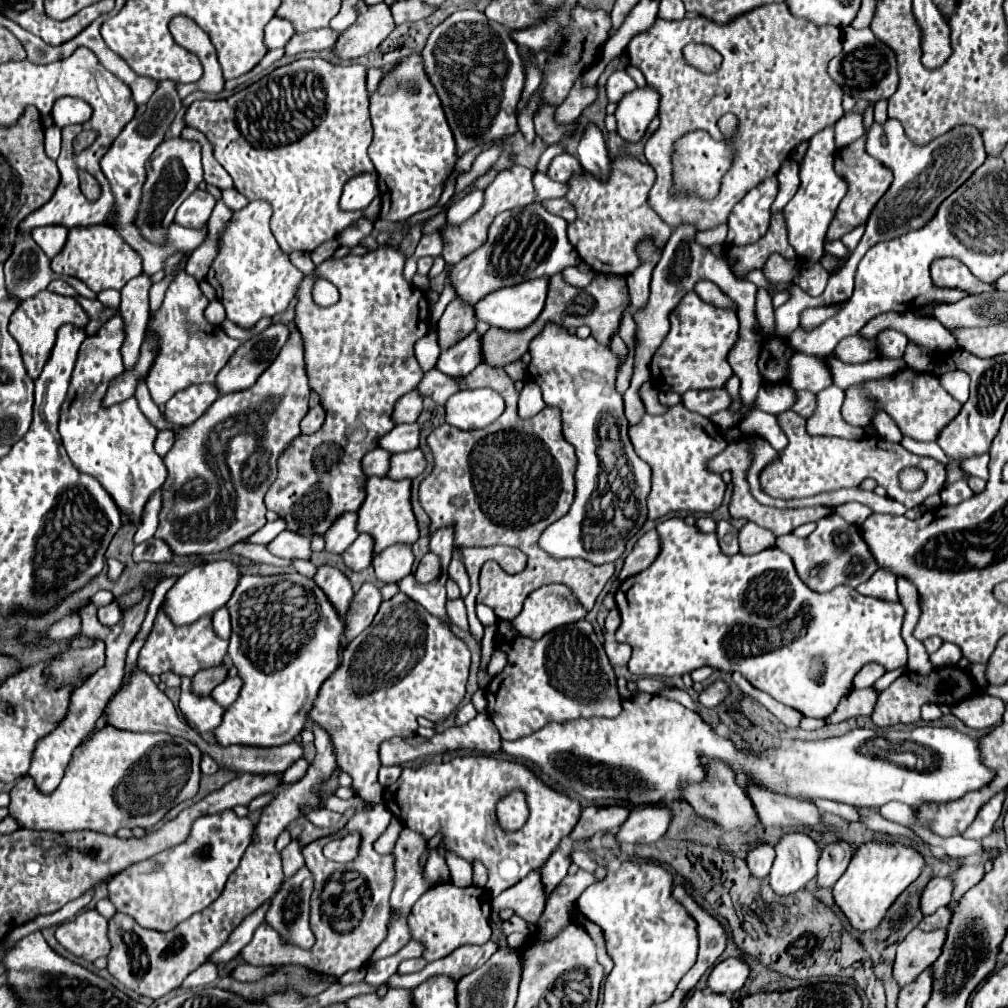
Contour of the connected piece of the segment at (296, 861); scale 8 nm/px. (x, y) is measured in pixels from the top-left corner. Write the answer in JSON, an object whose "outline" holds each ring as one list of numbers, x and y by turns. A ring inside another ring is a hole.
{"outline":[[292,840,280,854,282,854,282,862,284,862,284,880,290,878,292,874,296,874,296,870,300,870,300,866,304,866,304,858,300,854,298,840]]}

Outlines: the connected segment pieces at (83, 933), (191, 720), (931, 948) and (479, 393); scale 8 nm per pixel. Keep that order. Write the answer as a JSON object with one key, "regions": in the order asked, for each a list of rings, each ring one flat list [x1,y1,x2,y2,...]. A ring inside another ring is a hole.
{"regions":[[[84,910,74,920,64,922,56,930,56,940,74,956,94,962,110,952,110,942,106,936,104,916,96,910]],[[182,678,182,696,180,696,180,710,188,726,196,732,214,732,222,720,224,710,216,706,212,698,198,698,190,692,190,678]],[[914,928,896,948,896,960,894,960,894,980,898,986,912,984,920,972,924,972,940,954,940,948,944,944,946,930,934,930,934,932,922,932]],[[492,388,460,390,446,402,446,422,460,430,490,426,504,412,502,396]]]}

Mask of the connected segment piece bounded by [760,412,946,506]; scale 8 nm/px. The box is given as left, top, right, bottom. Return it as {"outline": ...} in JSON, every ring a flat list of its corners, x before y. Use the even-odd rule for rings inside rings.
{"outline":[[784,412,778,414,776,418,782,432,788,436,788,446,780,452,780,456,774,458,772,464,764,468,764,484,760,486,772,498,782,498,782,500,806,498,822,492,832,492,838,488,860,486,864,478,874,478,880,486,886,488,888,498,894,498,896,502,906,506,920,506,929,496,939,494,946,482,946,470,941,463,929,457,912,454,900,442,888,442,882,438,868,438,868,436,860,440,848,440,836,436,810,436,806,432,806,420,800,418,800,414],[912,464,922,467,928,478,920,490,904,492,900,490,896,474]]}

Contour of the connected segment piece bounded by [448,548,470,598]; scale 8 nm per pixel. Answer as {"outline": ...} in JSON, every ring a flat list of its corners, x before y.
{"outline":[[454,548,454,556,452,556,452,562,448,566,448,576,460,586,462,590,462,598,466,598,468,590,470,590,470,580,468,580,468,574,464,570,464,564,460,562,460,554,458,554,458,548]]}

